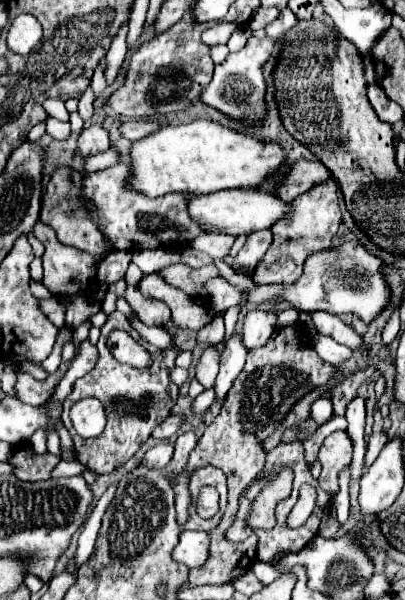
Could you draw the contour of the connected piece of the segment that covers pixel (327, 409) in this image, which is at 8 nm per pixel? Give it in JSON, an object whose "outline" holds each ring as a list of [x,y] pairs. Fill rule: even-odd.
{"outline":[[[320,398],[317,401],[315,401],[310,407],[310,417],[317,424],[324,424],[324,422],[328,421],[332,415],[333,415],[333,403],[331,399]]]}

